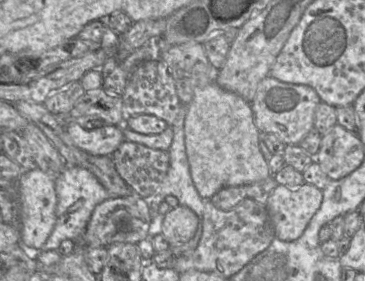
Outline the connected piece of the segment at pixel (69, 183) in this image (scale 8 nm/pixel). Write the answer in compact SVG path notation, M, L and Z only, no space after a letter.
M68 166L55 177L57 195L55 226L42 250L57 250L63 240L79 241L86 232L92 211L101 202L111 198L99 180L87 169Z

